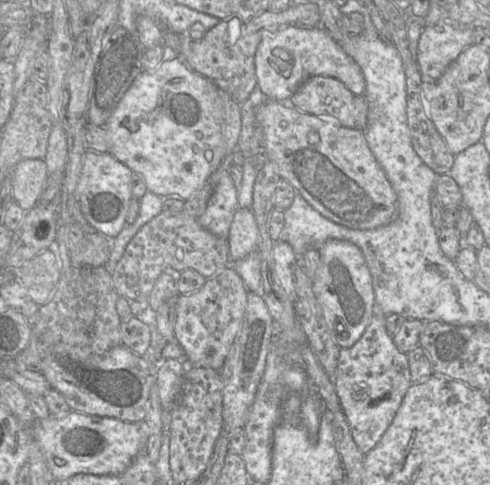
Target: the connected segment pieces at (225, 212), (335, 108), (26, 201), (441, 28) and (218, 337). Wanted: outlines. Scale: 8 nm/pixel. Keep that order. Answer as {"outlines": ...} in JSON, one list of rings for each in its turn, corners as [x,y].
{"outlines":[[[[233,153],[227,154],[218,167],[219,180],[203,215],[198,218],[203,228],[227,240],[233,218],[239,209],[237,189],[229,171]]],[[[313,76],[305,80],[290,97],[293,108],[320,118],[334,120],[340,125],[364,130],[368,123],[368,103],[363,95],[353,94],[341,81],[328,76]]],[[[24,159],[12,170],[13,200],[24,211],[34,208],[47,181],[44,159]]],[[[450,23],[424,26],[417,51],[417,64],[423,80],[438,80],[461,52],[473,45],[474,30]]],[[[230,266],[208,278],[200,290],[177,297],[174,333],[188,366],[221,370],[242,327],[247,297],[248,289],[242,278]]]]}

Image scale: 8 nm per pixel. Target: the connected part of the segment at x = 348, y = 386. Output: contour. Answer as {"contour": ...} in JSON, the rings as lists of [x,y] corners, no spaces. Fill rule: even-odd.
{"contour":[[[375,304],[375,312],[371,318],[370,323],[368,324],[366,330],[360,337],[360,339],[351,347],[349,348],[341,348],[340,355],[339,355],[339,361],[338,361],[338,367],[337,367],[337,373],[334,380],[334,386],[336,393],[339,397],[342,410],[345,414],[345,417],[347,419],[347,422],[349,424],[353,439],[355,443],[357,444],[358,448],[361,450],[361,452],[366,455],[370,453],[382,440],[385,433],[389,429],[390,425],[392,424],[395,416],[397,415],[401,405],[403,404],[403,401],[409,391],[409,389],[412,386],[411,381],[411,375],[410,375],[410,369],[409,369],[409,361],[407,354],[405,352],[402,352],[395,344],[394,340],[392,339],[392,336],[388,333],[386,326],[385,326],[385,319],[386,315],[384,315],[381,311],[376,309]]]}

